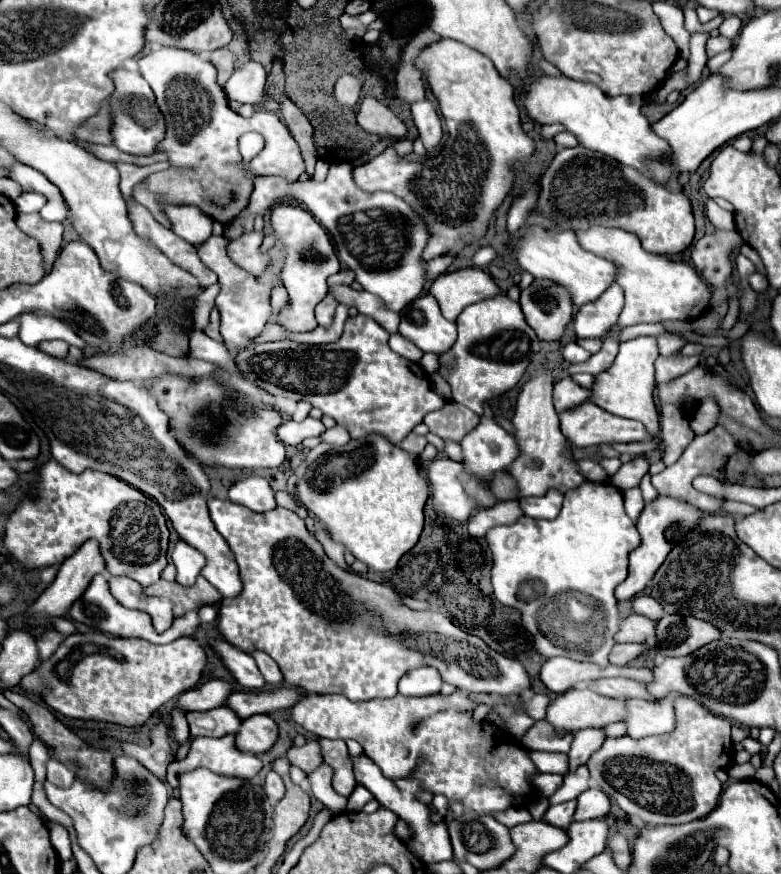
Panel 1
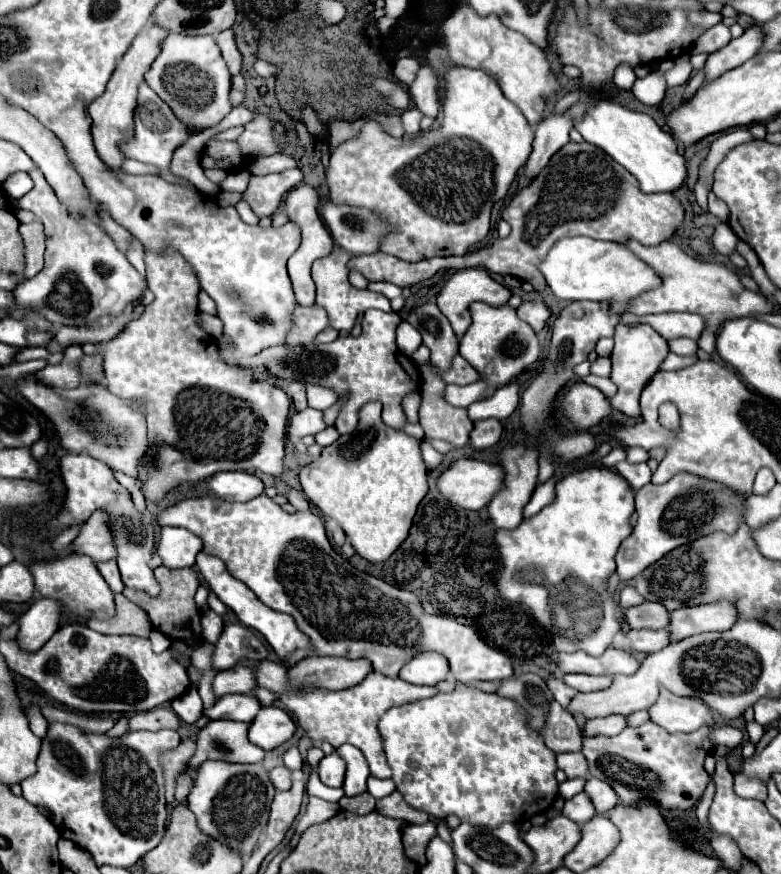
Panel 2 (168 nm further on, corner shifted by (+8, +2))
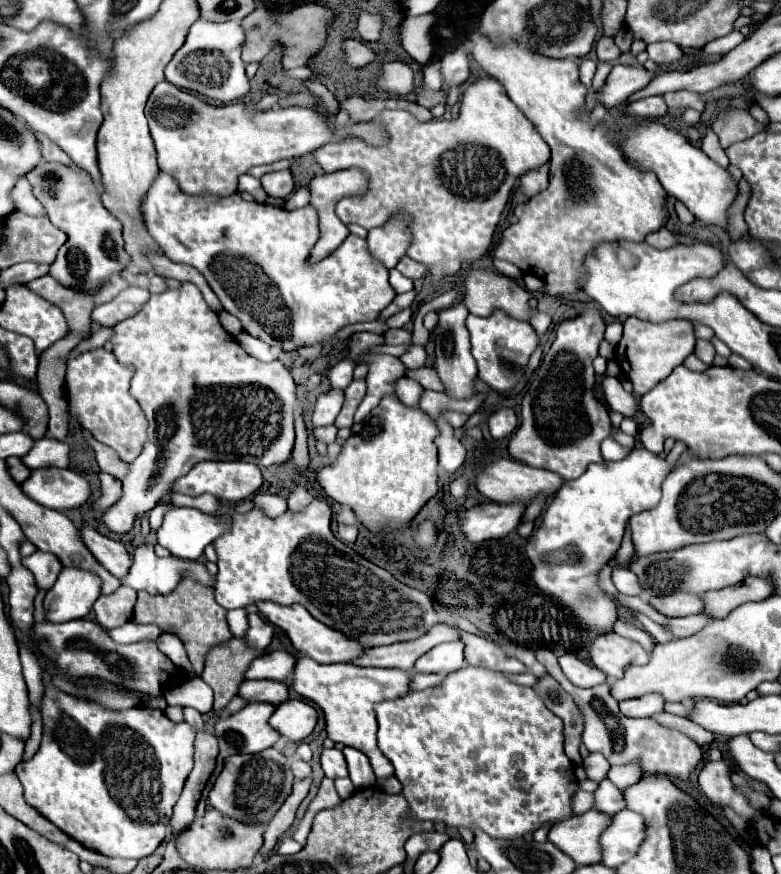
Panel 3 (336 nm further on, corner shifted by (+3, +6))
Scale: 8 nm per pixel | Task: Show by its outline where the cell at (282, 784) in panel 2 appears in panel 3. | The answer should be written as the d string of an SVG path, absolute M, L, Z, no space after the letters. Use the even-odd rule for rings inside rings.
M293 760L291 762L291 772L295 774L295 778L307 778L309 774L311 774L311 766L307 764L307 762L303 762L303 760Z

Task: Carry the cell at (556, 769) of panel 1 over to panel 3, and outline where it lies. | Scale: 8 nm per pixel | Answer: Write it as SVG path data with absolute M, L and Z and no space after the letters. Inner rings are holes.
M589 754L583 758L583 768L585 768L585 774L587 778L595 780L595 782L601 782L605 776L607 776L607 770L611 768L609 762L603 758L603 754Z

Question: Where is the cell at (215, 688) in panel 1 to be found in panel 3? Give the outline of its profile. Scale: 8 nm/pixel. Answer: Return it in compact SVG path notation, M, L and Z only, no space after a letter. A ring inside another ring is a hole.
M267 652L251 662L251 666L245 672L245 680L277 680L283 682L295 666L295 658L287 652Z

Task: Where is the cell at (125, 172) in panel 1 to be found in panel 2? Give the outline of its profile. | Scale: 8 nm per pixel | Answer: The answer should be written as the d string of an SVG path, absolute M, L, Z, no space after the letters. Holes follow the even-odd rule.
M132 238L132 244L130 244L130 248L126 250L126 258L130 260L130 264L144 276L146 274L146 270L144 270L144 248L142 248L142 244L136 240L136 238Z

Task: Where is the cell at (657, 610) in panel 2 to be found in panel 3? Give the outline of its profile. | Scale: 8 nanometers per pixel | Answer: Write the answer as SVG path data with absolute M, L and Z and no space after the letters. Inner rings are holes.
M673 592L667 596L649 598L649 604L661 612L663 616L691 616L701 612L701 596L687 594L687 592Z

